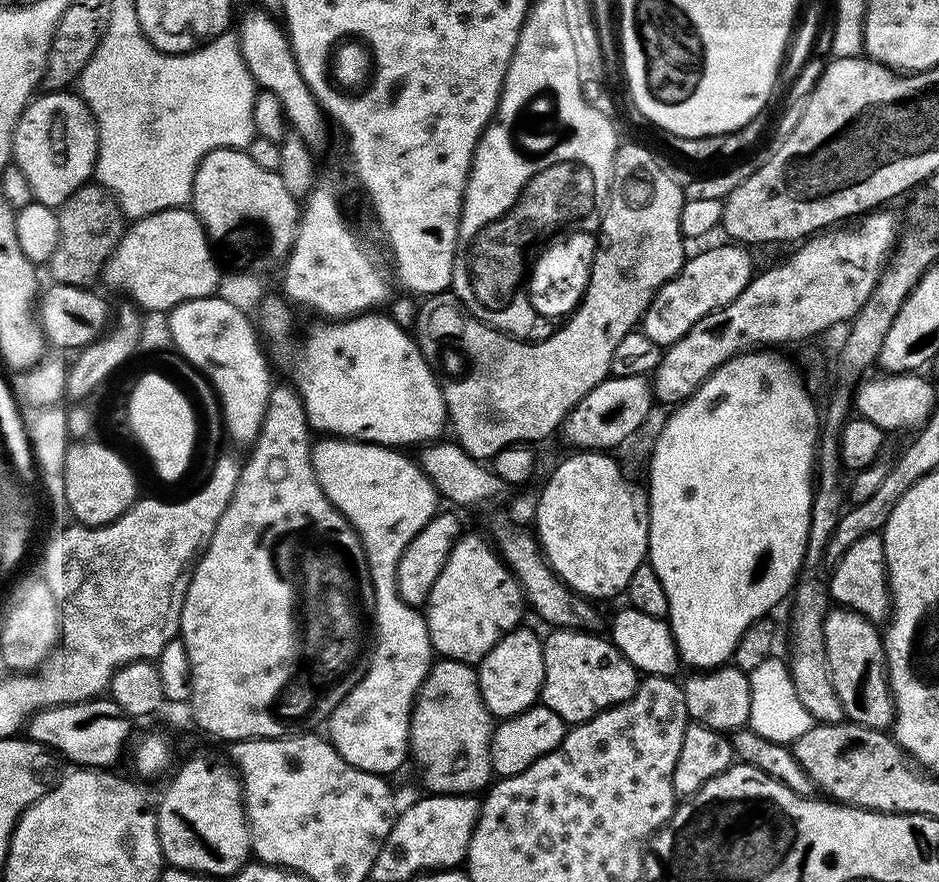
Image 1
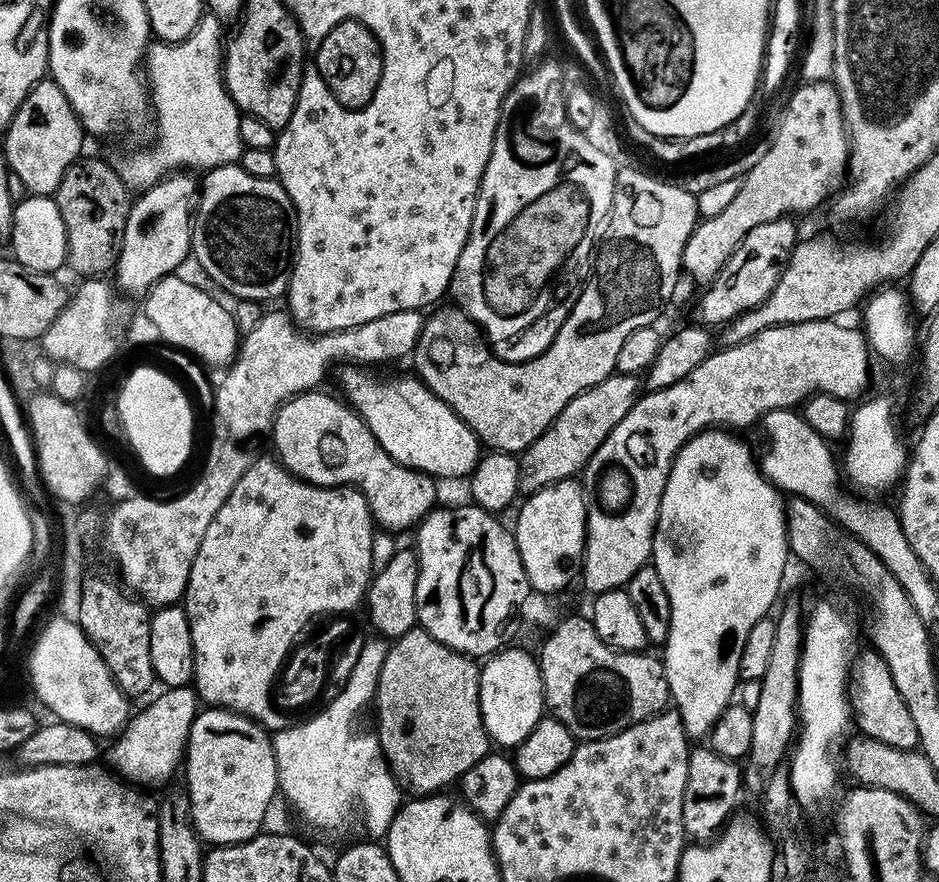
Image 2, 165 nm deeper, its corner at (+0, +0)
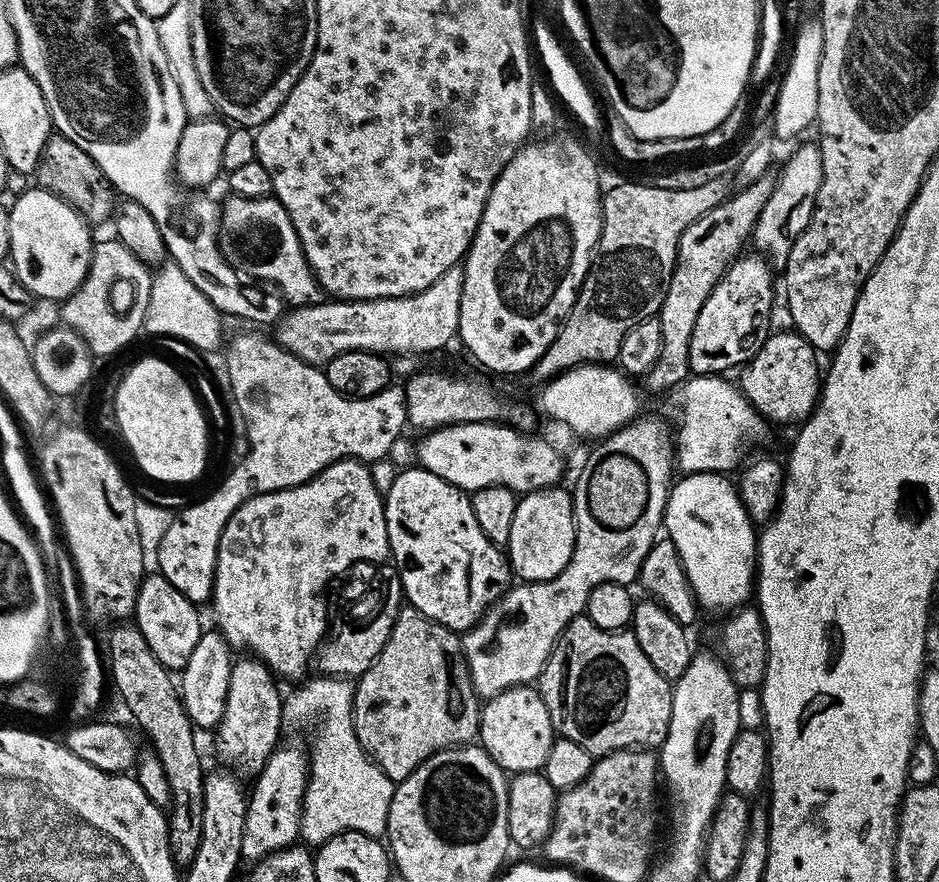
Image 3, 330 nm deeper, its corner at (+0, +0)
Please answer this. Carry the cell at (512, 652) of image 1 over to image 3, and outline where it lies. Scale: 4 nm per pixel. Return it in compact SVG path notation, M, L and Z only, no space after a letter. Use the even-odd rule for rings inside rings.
M535 687L511 688L481 707L479 743L505 773L541 771L556 739L558 733L550 722L550 710L546 710L546 702Z

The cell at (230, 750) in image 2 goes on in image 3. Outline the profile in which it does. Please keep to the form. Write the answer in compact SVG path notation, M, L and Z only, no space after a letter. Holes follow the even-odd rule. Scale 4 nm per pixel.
M255 658L237 659L230 670L230 690L224 699L224 713L215 729L216 752L229 769L237 773L258 774L270 754L276 751L283 725L282 692L276 689L277 681L267 664Z

